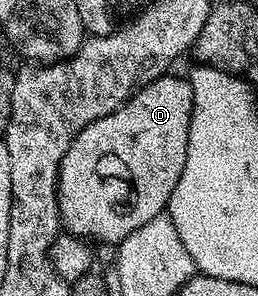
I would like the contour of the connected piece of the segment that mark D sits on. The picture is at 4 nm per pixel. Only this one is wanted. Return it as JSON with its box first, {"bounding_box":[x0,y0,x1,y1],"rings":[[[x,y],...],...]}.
{"bounding_box":[58,74,192,246],"rings":[[[167,74],[144,86],[126,104],[112,114],[96,118],[68,146],[68,154],[60,162],[58,171],[58,205],[62,226],[67,233],[87,242],[99,240],[102,244],[117,246],[132,230],[140,230],[144,222],[167,211],[172,190],[184,174],[184,158],[188,158],[188,130],[192,122],[192,86],[185,75]]]}

